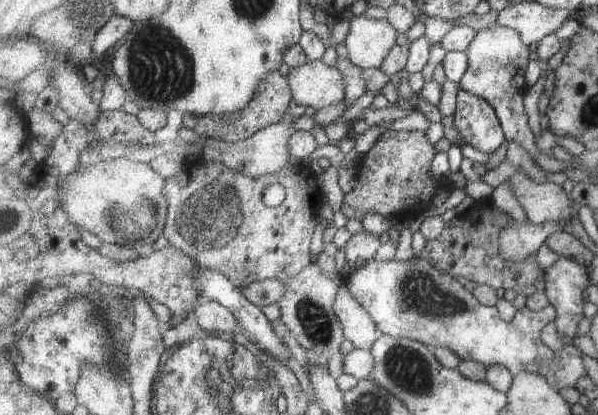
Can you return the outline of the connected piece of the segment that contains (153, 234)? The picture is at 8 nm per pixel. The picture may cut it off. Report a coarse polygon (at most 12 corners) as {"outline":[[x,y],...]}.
{"outline":[[146,162],[82,167],[61,188],[101,243],[164,237],[168,179]]}

